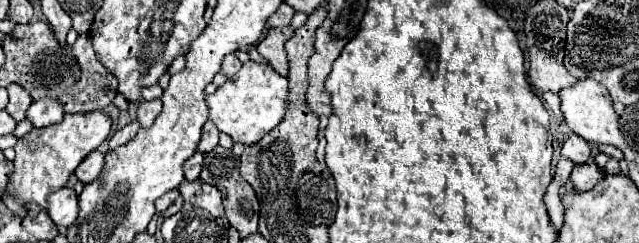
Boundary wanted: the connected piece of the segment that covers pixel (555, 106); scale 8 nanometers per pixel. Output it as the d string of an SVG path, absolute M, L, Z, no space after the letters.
M547 91L542 94L542 97L544 98L547 104L547 107L551 109L551 111L558 118L558 120L560 122L564 122L564 117L560 110L561 103L558 95Z

